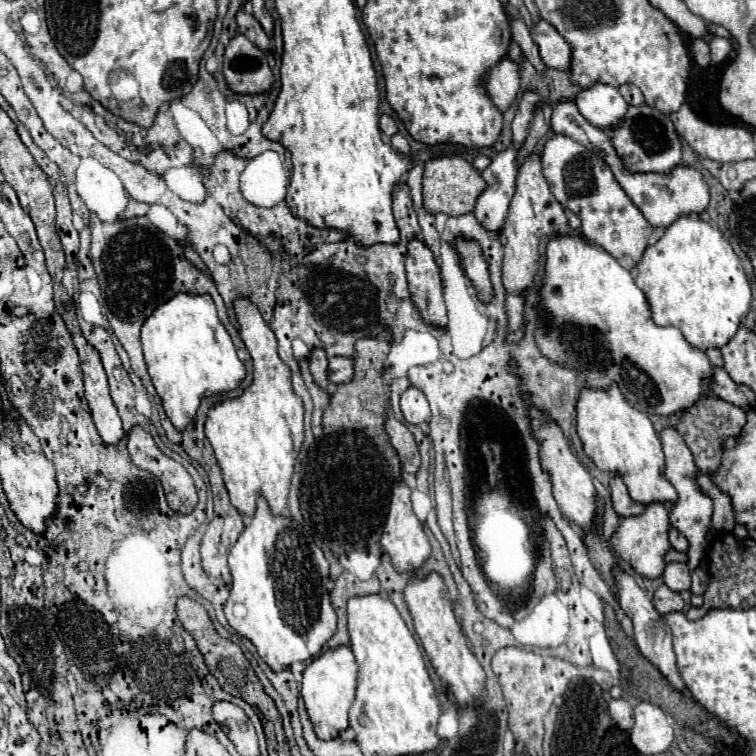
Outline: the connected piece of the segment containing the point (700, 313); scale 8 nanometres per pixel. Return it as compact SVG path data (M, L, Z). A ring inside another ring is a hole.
M680 216L664 236L646 248L638 262L636 284L644 290L652 318L660 326L676 326L696 350L722 348L750 310L750 284L740 258L722 232L696 216Z

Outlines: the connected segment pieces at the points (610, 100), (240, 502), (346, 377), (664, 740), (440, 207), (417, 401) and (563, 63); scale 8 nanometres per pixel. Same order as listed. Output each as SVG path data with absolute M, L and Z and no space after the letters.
M594 84L588 90L580 90L574 98L580 114L598 128L616 128L624 118L628 104L620 96L618 88L606 84Z
M238 298L234 308L240 324L240 336L252 356L254 378L238 398L226 398L210 406L204 432L214 448L224 484L236 510L252 516L256 500L264 496L274 514L284 514L294 462L304 442L304 408L302 400L292 390L290 368L276 352L276 336L262 320L258 308L248 298Z
M342 356L330 358L328 372L330 372L330 380L334 384L350 382L352 380L352 374L354 374L354 360L352 358L342 358Z
M640 702L634 708L634 726L630 730L630 742L640 754L660 754L674 738L668 716L650 702Z
M450 156L450 158L434 158L426 162L424 168L424 208L432 214L444 212L450 216L468 214L474 210L476 198L484 192L486 182L482 174L464 158Z
M410 386L400 400L402 406L402 414L406 418L408 424L424 424L430 420L430 408L428 408L428 400L424 396L422 390Z
M540 20L530 28L530 36L536 46L540 42L540 56L546 66L556 68L556 70L570 68L570 54L572 54L570 44L556 32L554 26Z

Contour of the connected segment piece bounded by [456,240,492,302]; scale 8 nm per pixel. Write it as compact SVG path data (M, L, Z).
M458 240L456 252L462 258L462 268L466 270L468 278L476 284L480 298L488 302L492 296L492 284L490 284L490 276L488 276L488 264L482 256L480 246L472 240Z

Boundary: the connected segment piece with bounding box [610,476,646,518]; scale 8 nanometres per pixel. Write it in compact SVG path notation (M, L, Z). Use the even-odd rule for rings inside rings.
M614 476L612 482L610 482L610 492L612 492L612 504L614 504L614 510L618 516L622 518L628 518L628 516L636 516L636 514L642 514L644 512L644 504L640 502L632 502L630 494L628 494L628 488L624 486L622 478L620 476Z

